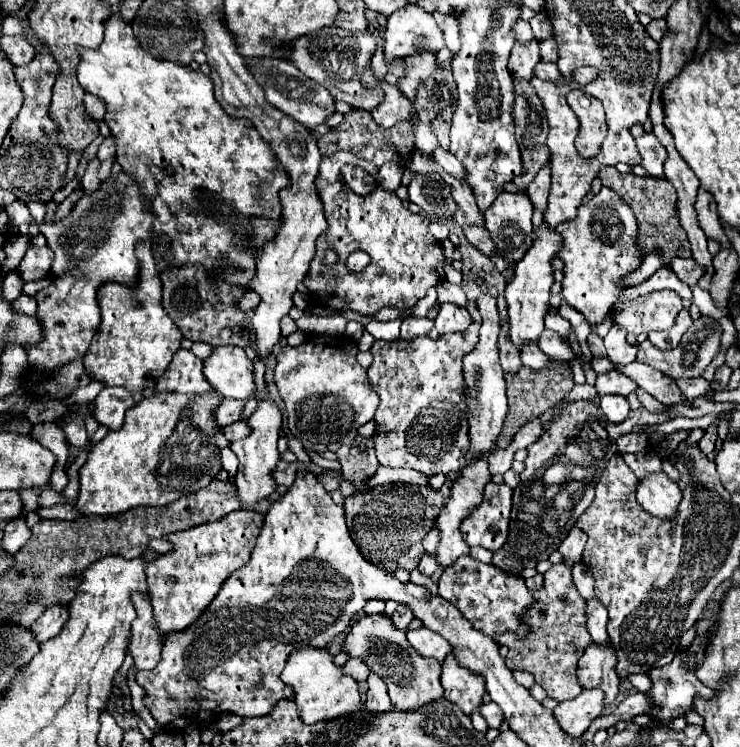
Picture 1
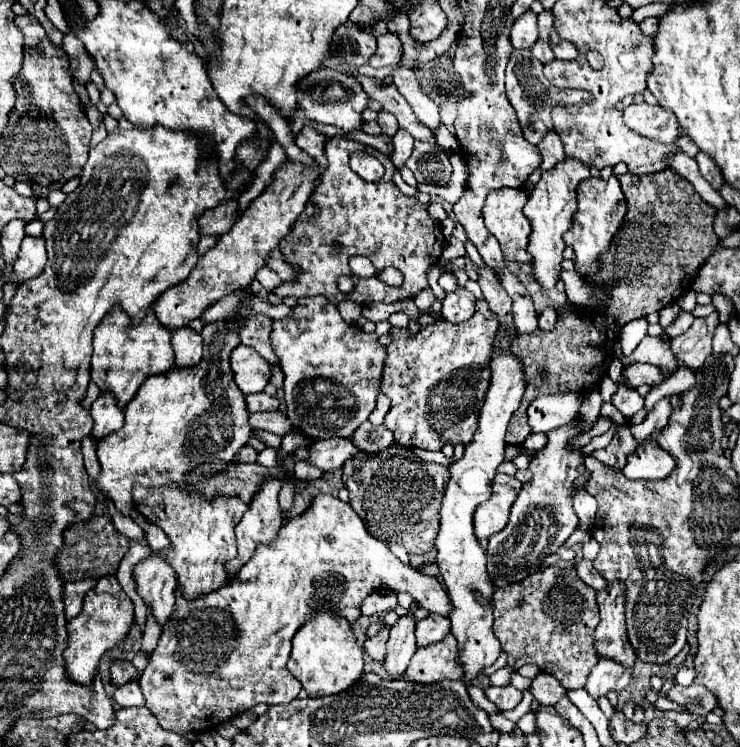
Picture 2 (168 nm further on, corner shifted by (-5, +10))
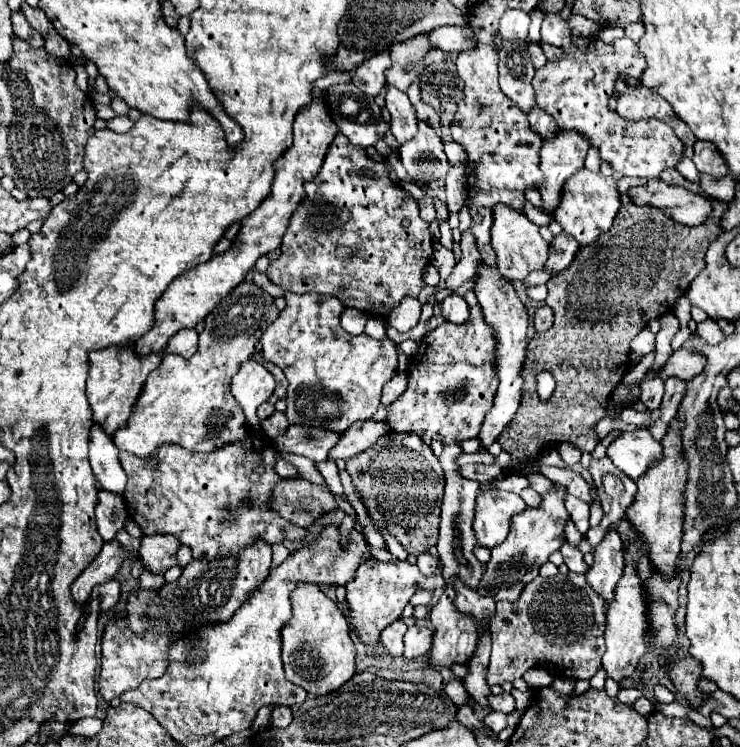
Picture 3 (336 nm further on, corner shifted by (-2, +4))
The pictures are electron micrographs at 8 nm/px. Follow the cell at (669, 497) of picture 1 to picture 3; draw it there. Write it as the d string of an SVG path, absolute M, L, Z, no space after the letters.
M648 430L624 432L610 444L608 458L628 478L638 480L648 472L648 468L660 464L662 444L656 442Z

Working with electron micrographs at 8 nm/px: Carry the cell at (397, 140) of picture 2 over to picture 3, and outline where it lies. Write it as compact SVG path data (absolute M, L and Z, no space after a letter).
M388 86L388 92L386 92L386 108L388 108L390 116L392 116L390 132L394 134L398 146L402 146L418 130L416 112L414 112L408 96L404 92L392 88L392 86Z

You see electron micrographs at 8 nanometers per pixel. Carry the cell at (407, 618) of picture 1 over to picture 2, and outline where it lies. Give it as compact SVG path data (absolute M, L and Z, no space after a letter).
M417 604L411 606L407 616L401 616L399 622L391 628L391 636L387 642L387 656L385 656L385 670L391 674L391 678L399 678L399 674L405 672L409 666L411 656L415 654L415 620L413 612L417 610Z

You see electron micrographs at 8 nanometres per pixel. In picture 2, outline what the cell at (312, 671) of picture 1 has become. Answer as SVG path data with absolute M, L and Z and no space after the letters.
M317 610L293 636L287 668L311 698L343 692L359 680L359 674L363 674L363 648L357 644L357 636L345 618L331 610Z

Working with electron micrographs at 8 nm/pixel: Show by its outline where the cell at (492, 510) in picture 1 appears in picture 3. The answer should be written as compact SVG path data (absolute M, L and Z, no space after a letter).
M480 490L472 522L476 542L488 548L502 544L508 536L510 518L524 508L526 504L518 494L500 490Z

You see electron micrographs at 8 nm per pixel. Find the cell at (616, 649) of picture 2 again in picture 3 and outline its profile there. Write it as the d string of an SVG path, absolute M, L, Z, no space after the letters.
M610 530L610 534L604 536L604 540L596 546L594 554L594 564L590 566L586 580L600 594L610 606L616 590L616 582L620 580L620 574L624 574L624 548L622 540L616 530Z

